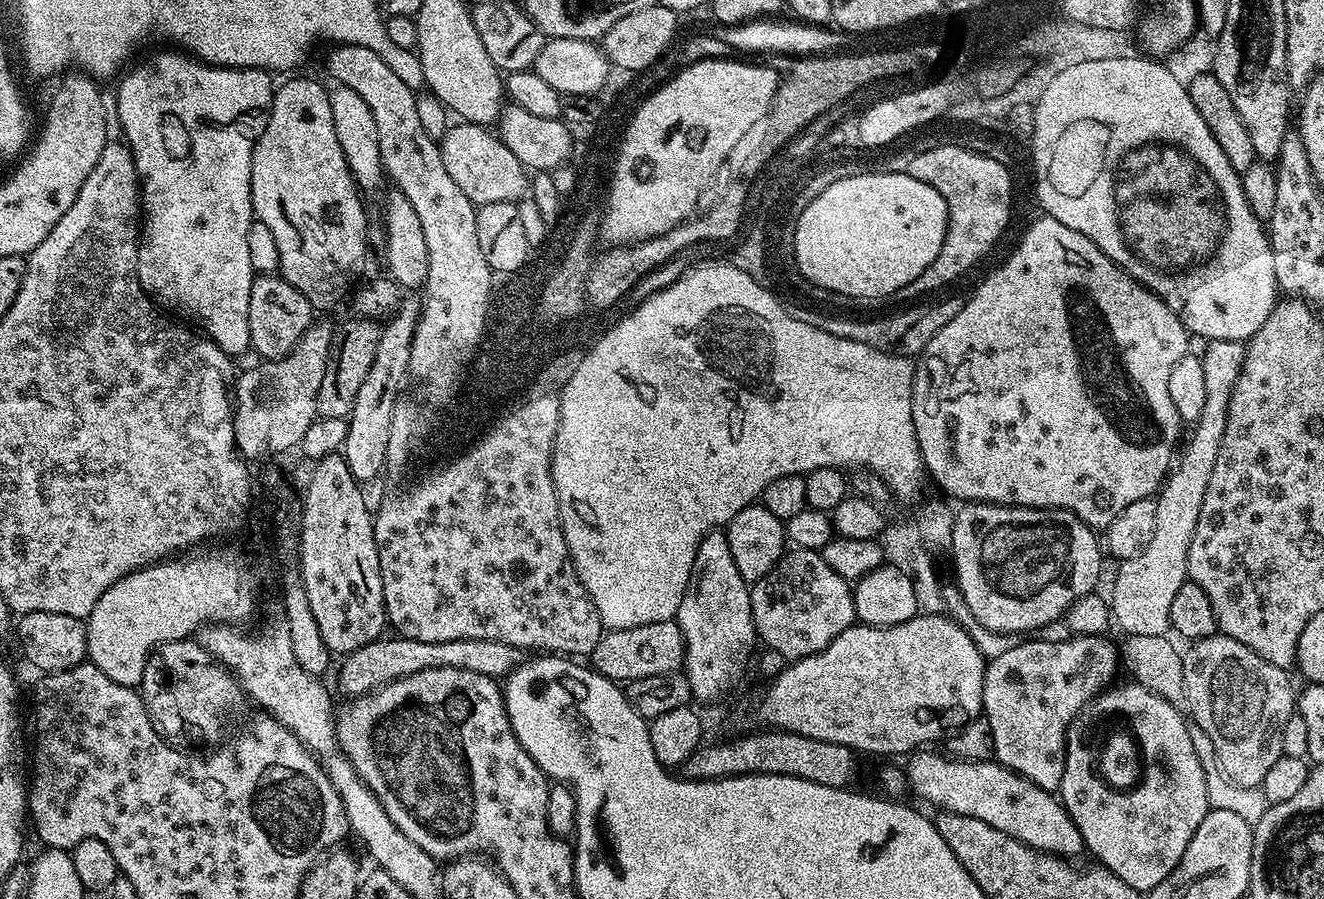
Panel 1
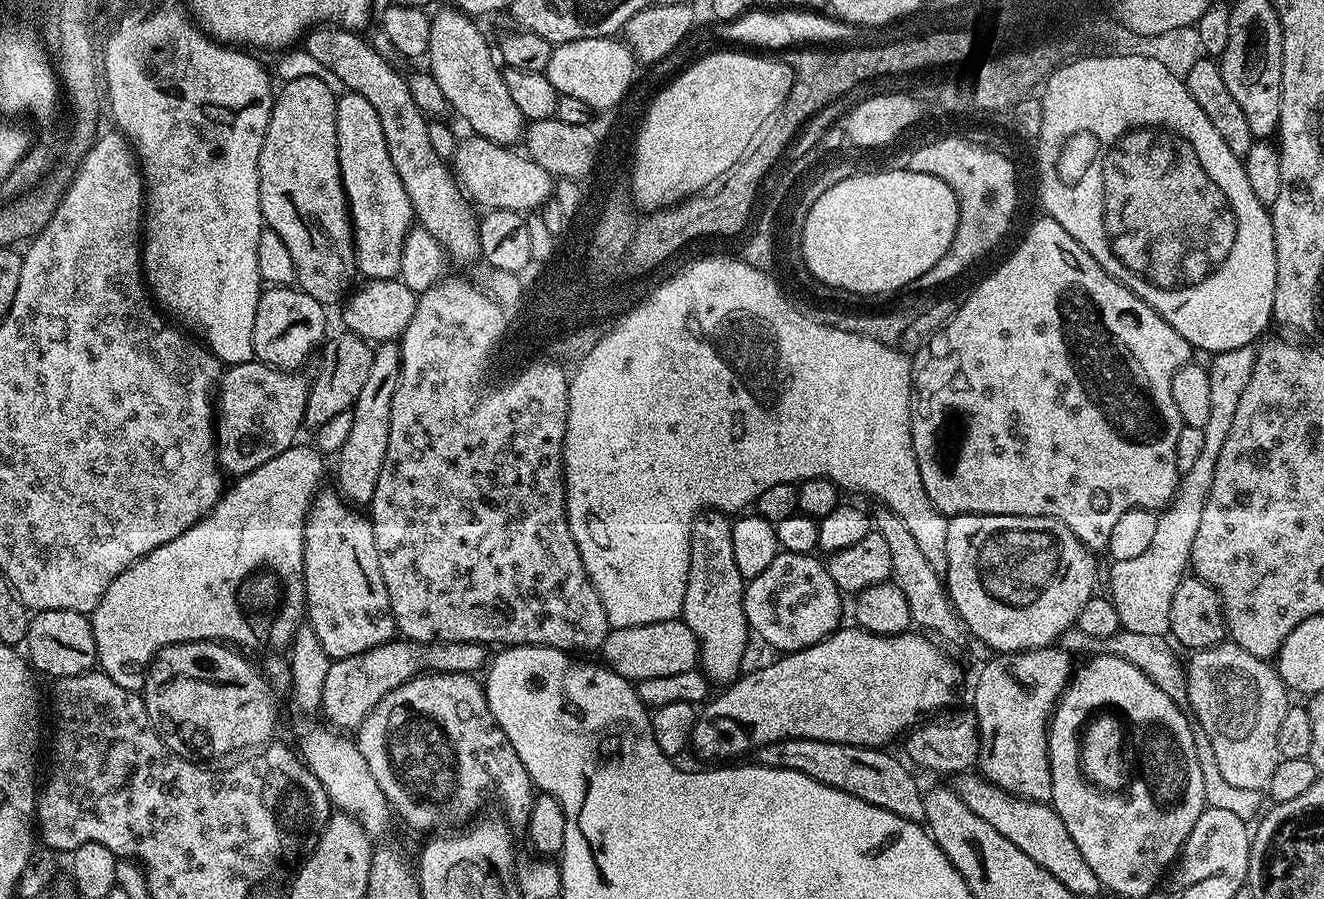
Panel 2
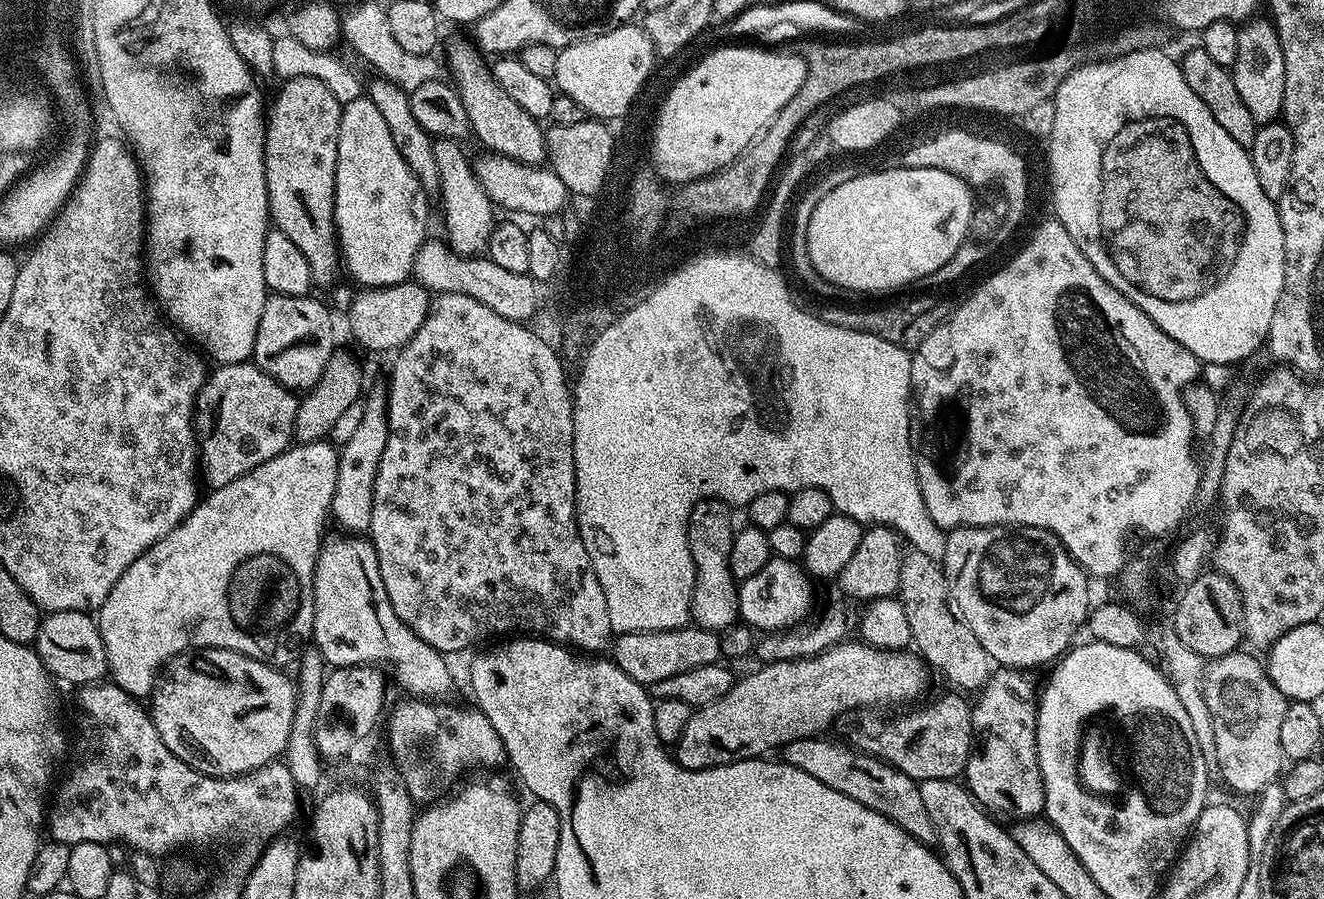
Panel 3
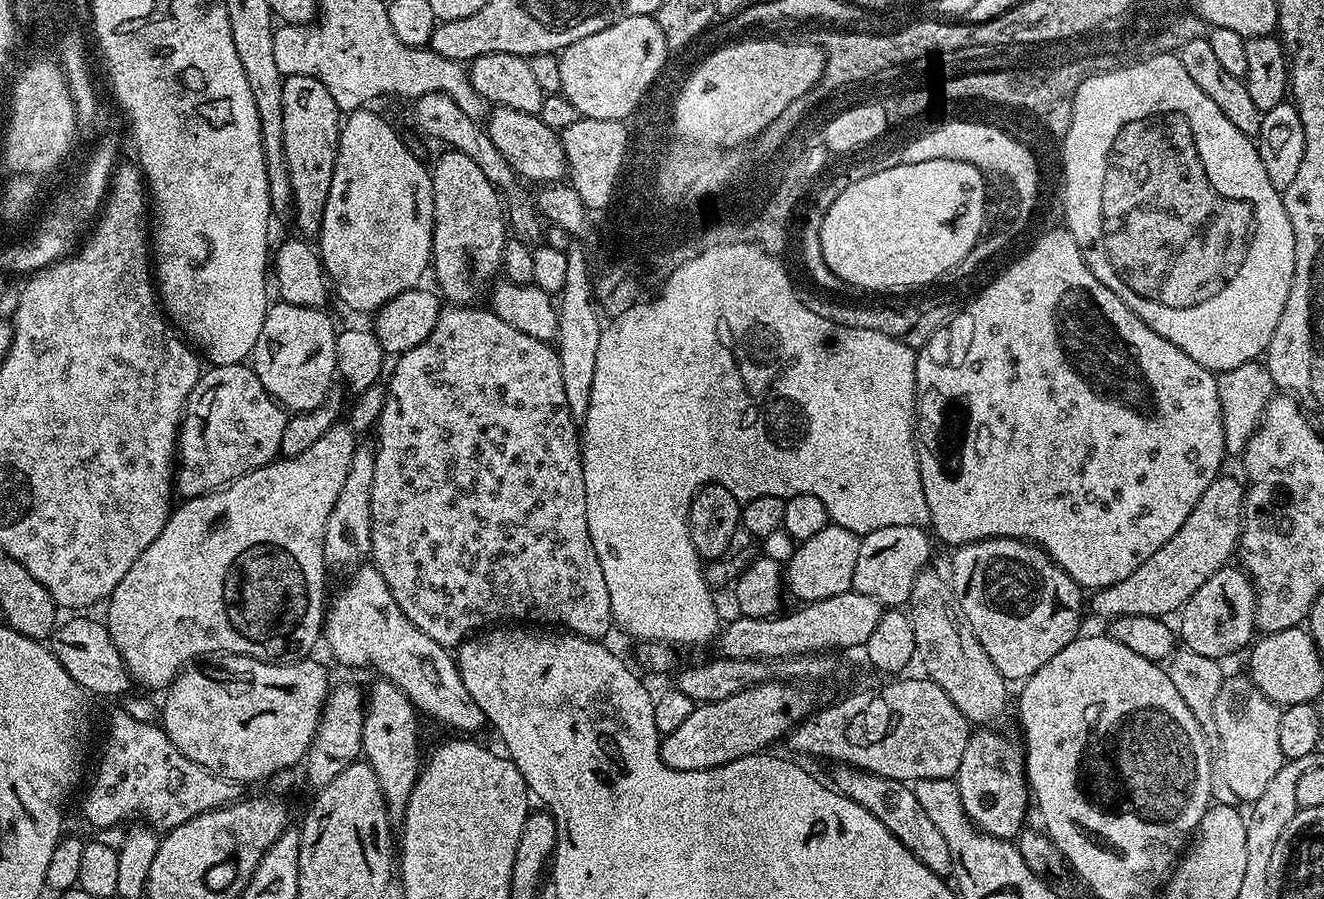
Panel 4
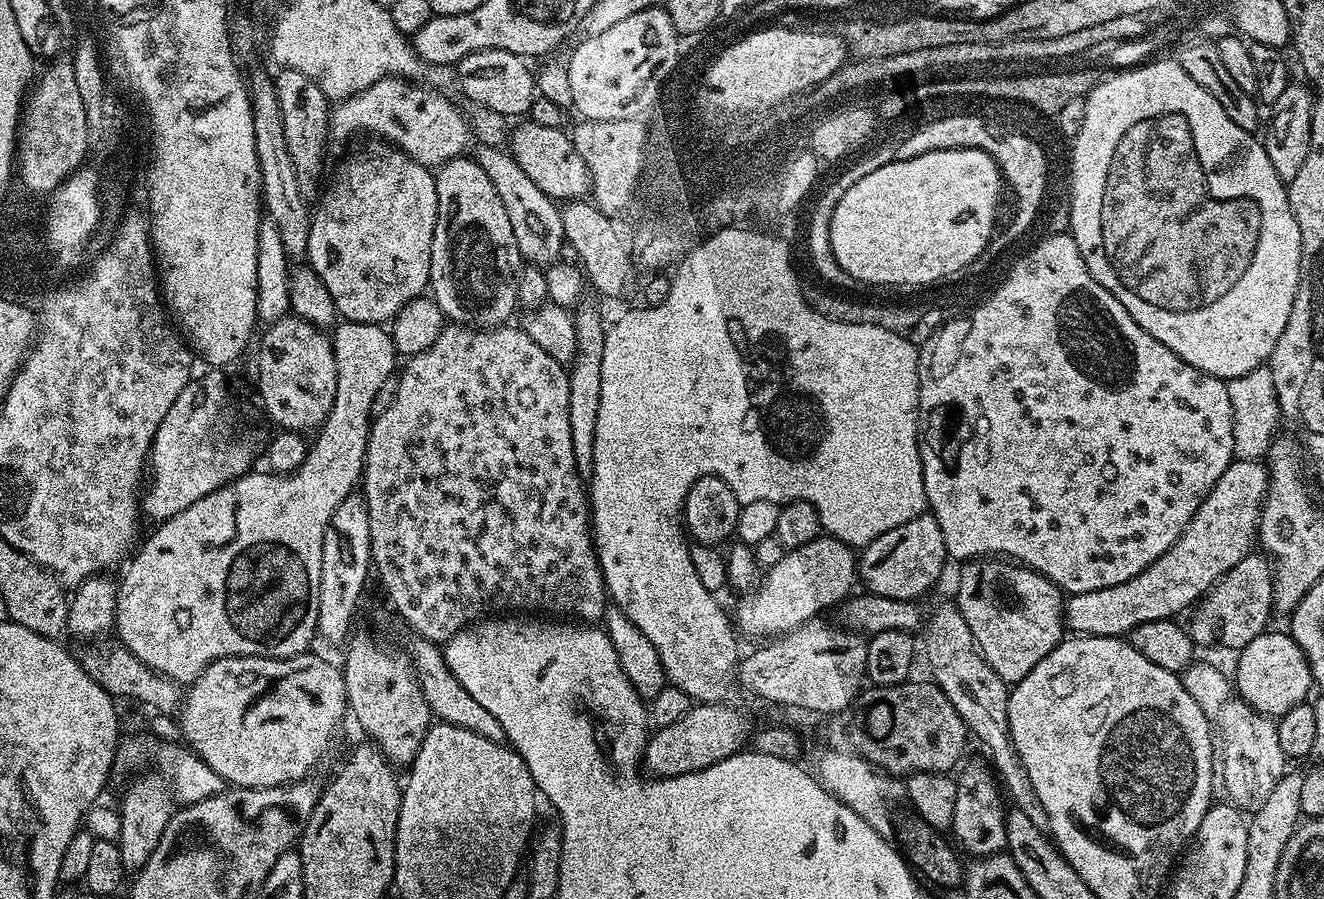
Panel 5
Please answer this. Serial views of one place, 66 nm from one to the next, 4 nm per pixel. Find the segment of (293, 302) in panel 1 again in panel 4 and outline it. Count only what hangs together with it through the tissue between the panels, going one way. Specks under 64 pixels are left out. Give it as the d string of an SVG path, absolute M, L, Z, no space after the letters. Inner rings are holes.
M276 302L269 307L266 318L262 322L262 334L258 334L258 342L254 346L254 350L250 357L250 367L258 374L262 386L266 386L268 393L289 413L295 414L314 410L318 405L323 404L324 401L328 399L328 393L333 391L334 384L332 384L332 379L335 381L338 376L336 371L336 334L338 328L337 325L332 325L332 320L326 313L327 311L318 308L307 308L306 306L294 306L293 304Z

